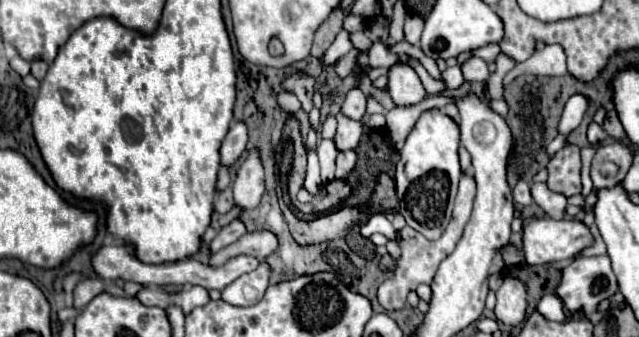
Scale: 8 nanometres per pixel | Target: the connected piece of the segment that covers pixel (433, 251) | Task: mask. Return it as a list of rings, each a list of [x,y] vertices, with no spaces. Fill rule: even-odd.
[[[462,176],[460,180],[460,190],[458,190],[458,196],[456,196],[456,206],[454,206],[454,216],[448,224],[448,228],[444,230],[444,234],[438,238],[438,240],[428,240],[424,238],[422,234],[418,234],[414,228],[410,226],[404,226],[396,240],[402,248],[402,256],[396,260],[396,268],[394,268],[394,274],[392,278],[384,280],[378,288],[378,302],[386,308],[386,310],[402,310],[406,306],[406,296],[418,288],[418,284],[430,284],[434,280],[434,274],[438,272],[438,266],[440,262],[454,250],[454,246],[458,244],[460,236],[462,236],[462,230],[466,226],[466,222],[470,220],[470,214],[472,214],[472,204],[474,204],[474,194],[476,194],[476,182],[472,176]]]

